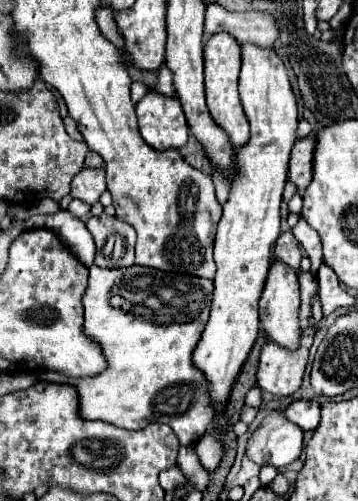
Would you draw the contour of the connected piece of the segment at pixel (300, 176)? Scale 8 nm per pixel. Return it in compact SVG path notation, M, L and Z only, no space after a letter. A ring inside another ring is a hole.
M308 135L304 139L298 139L292 157L290 157L290 169L288 169L288 179L304 193L304 189L312 181L312 165L314 165L314 147L316 147L316 137Z

